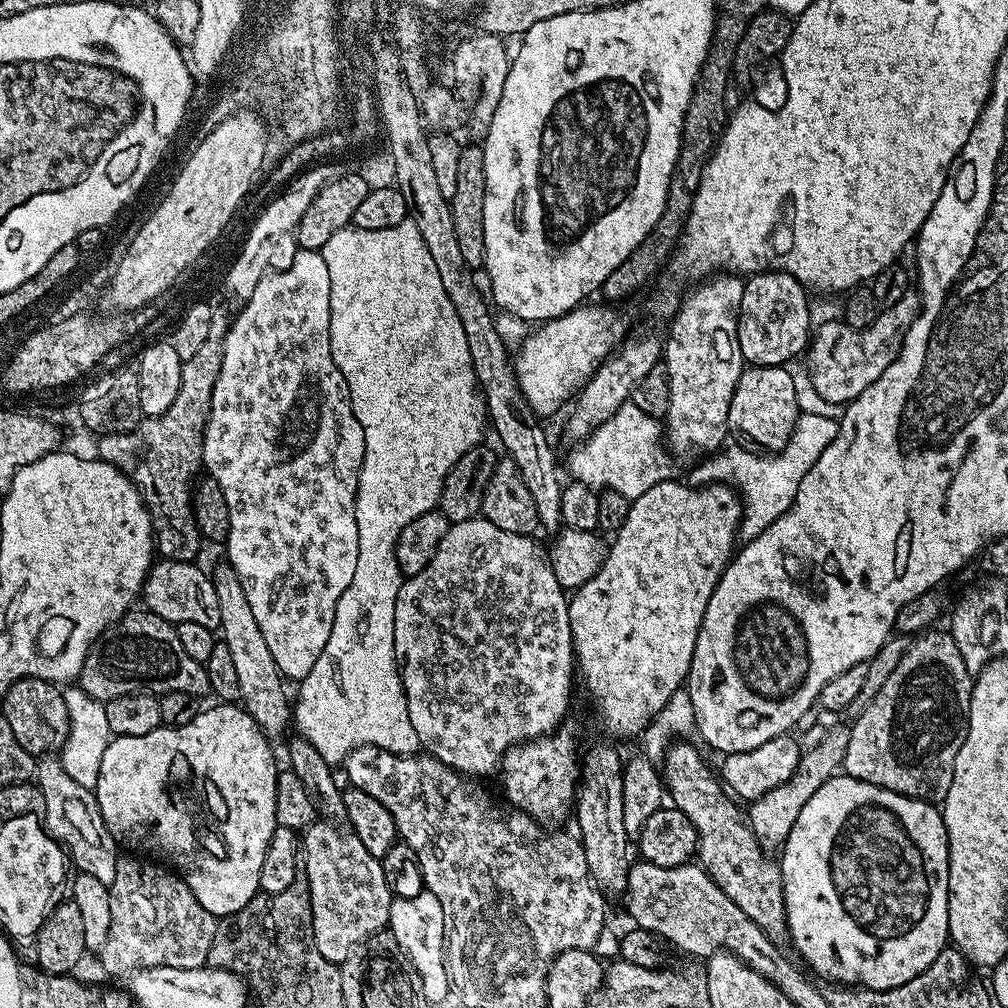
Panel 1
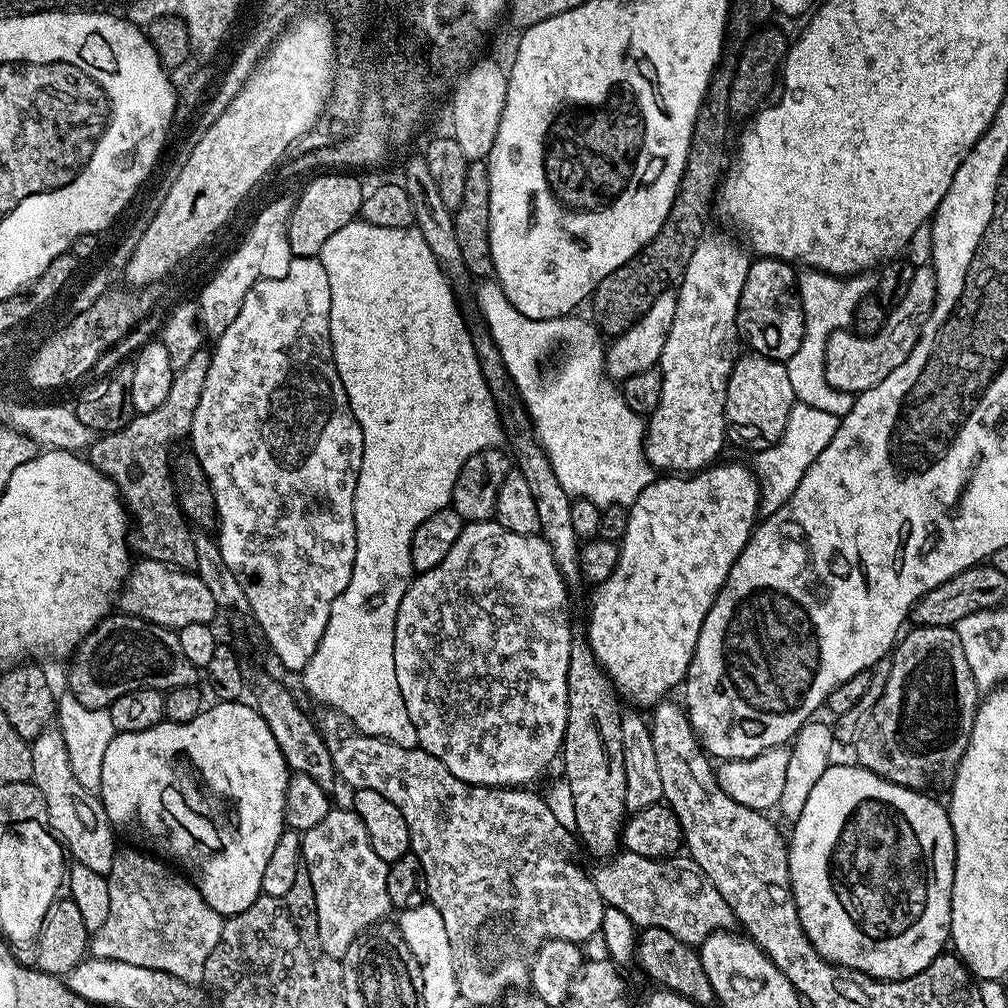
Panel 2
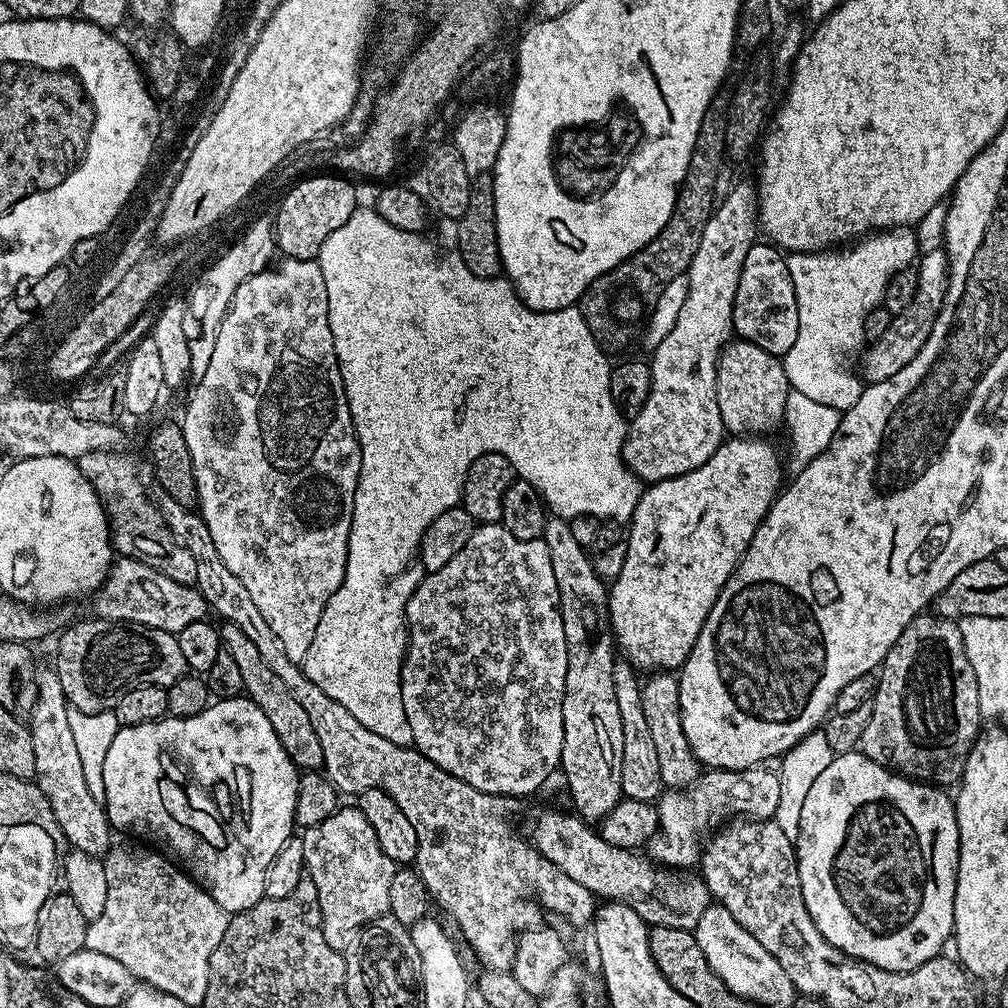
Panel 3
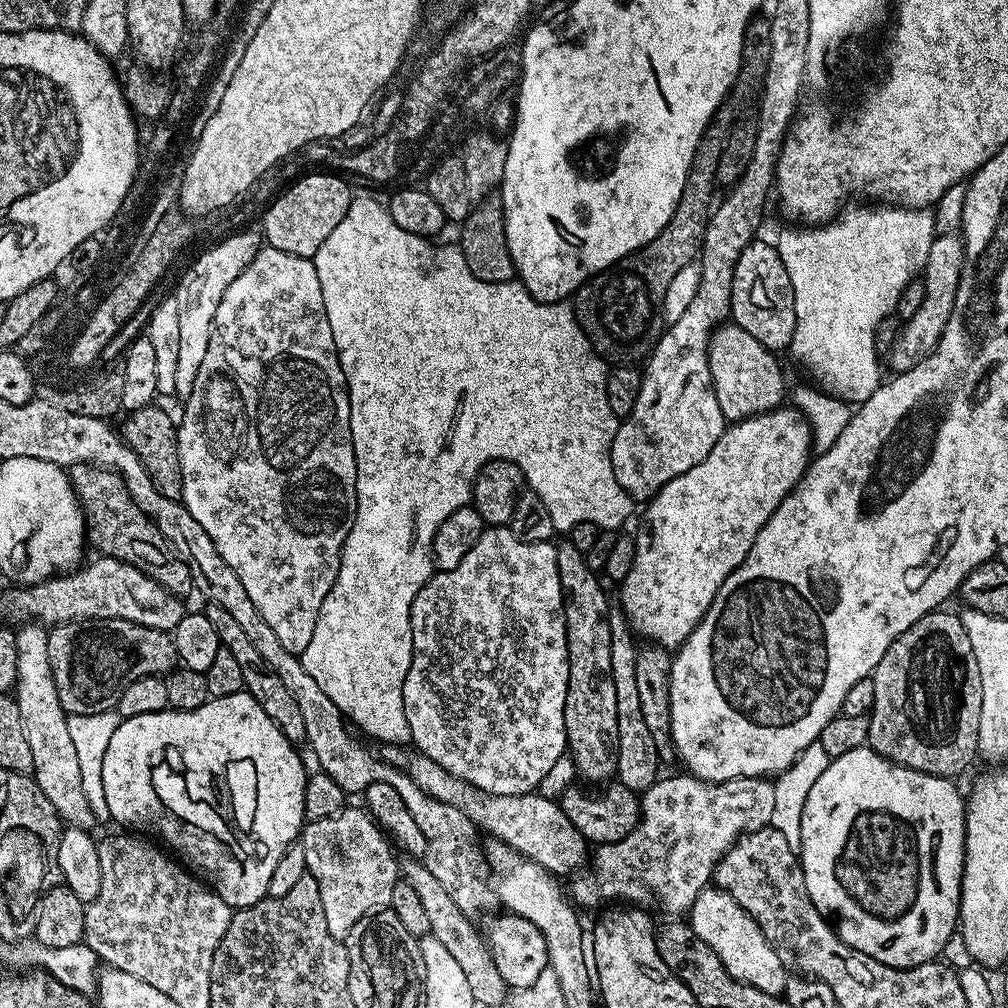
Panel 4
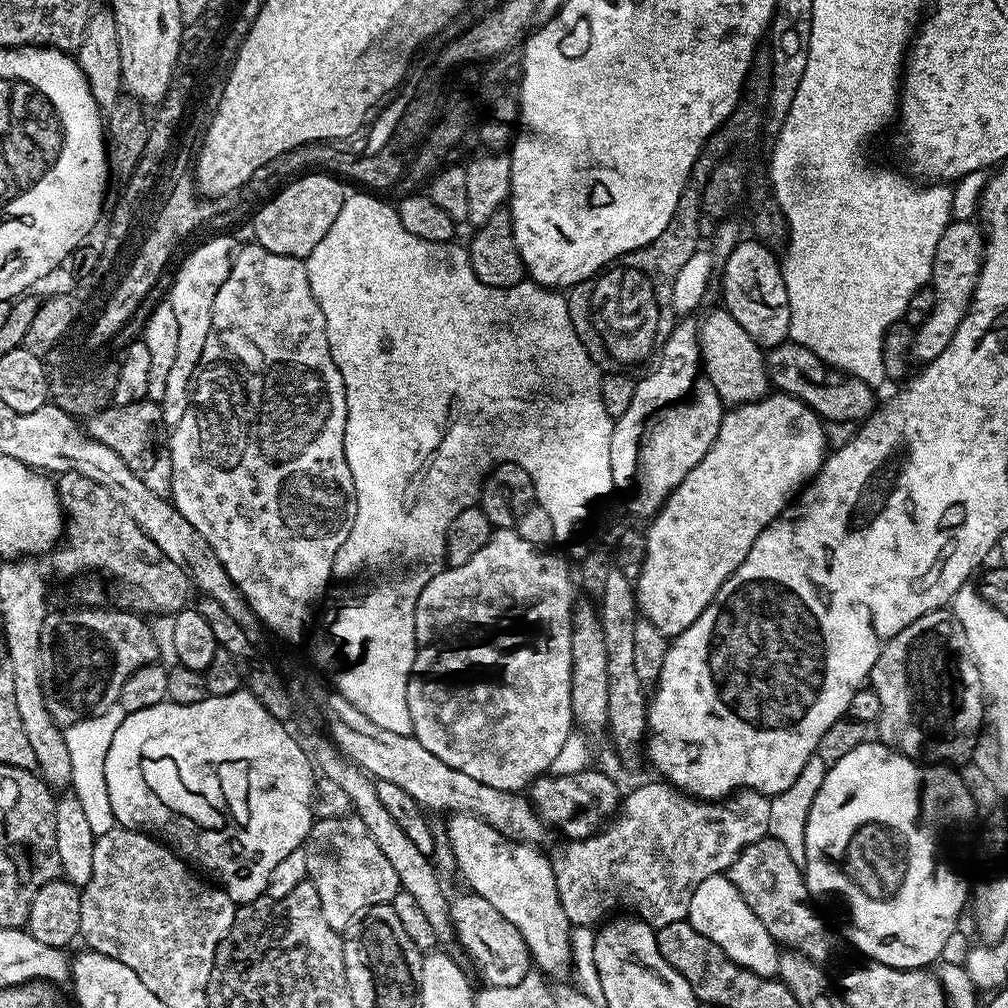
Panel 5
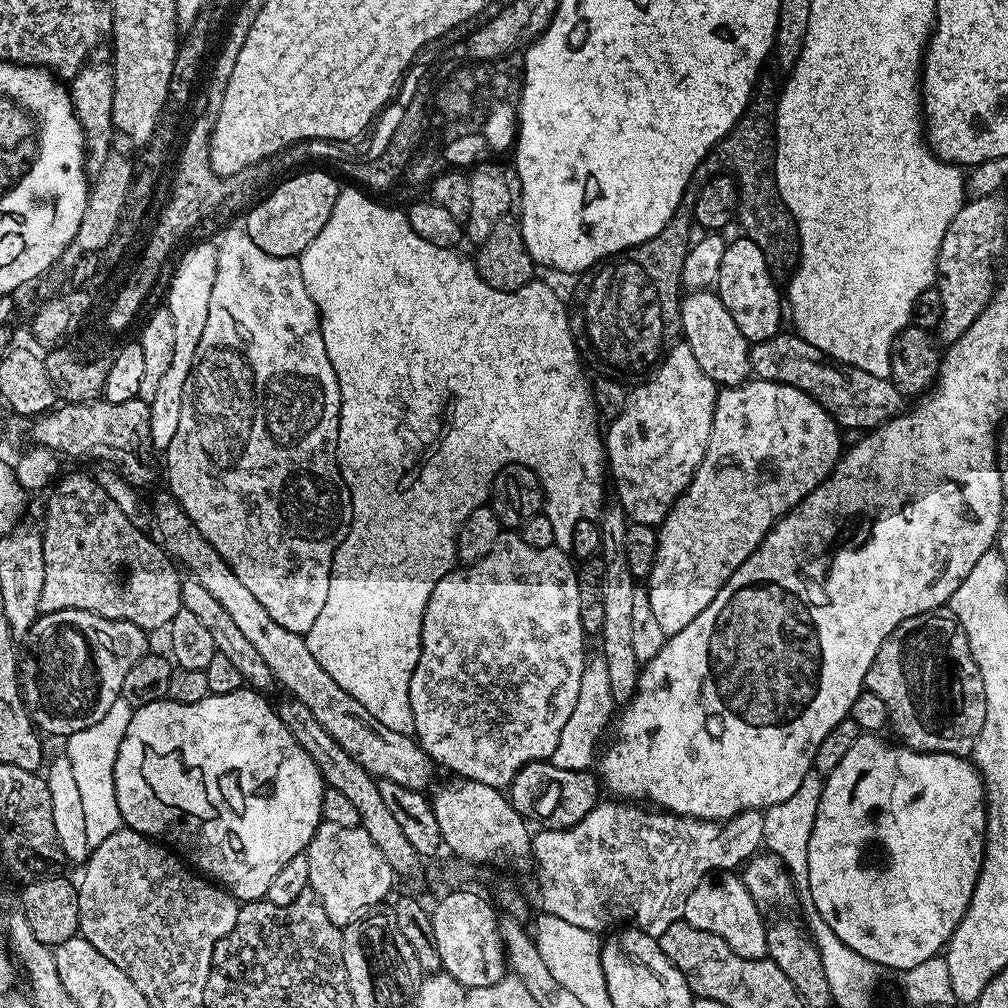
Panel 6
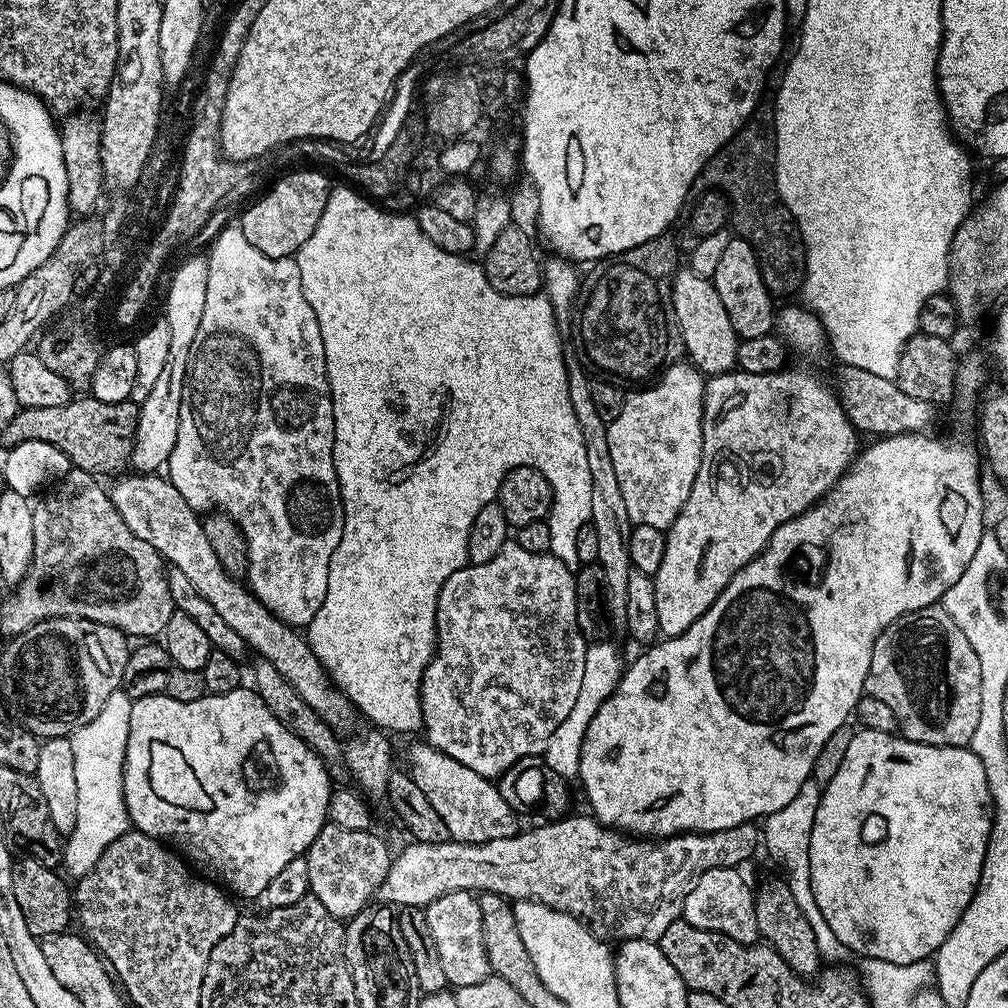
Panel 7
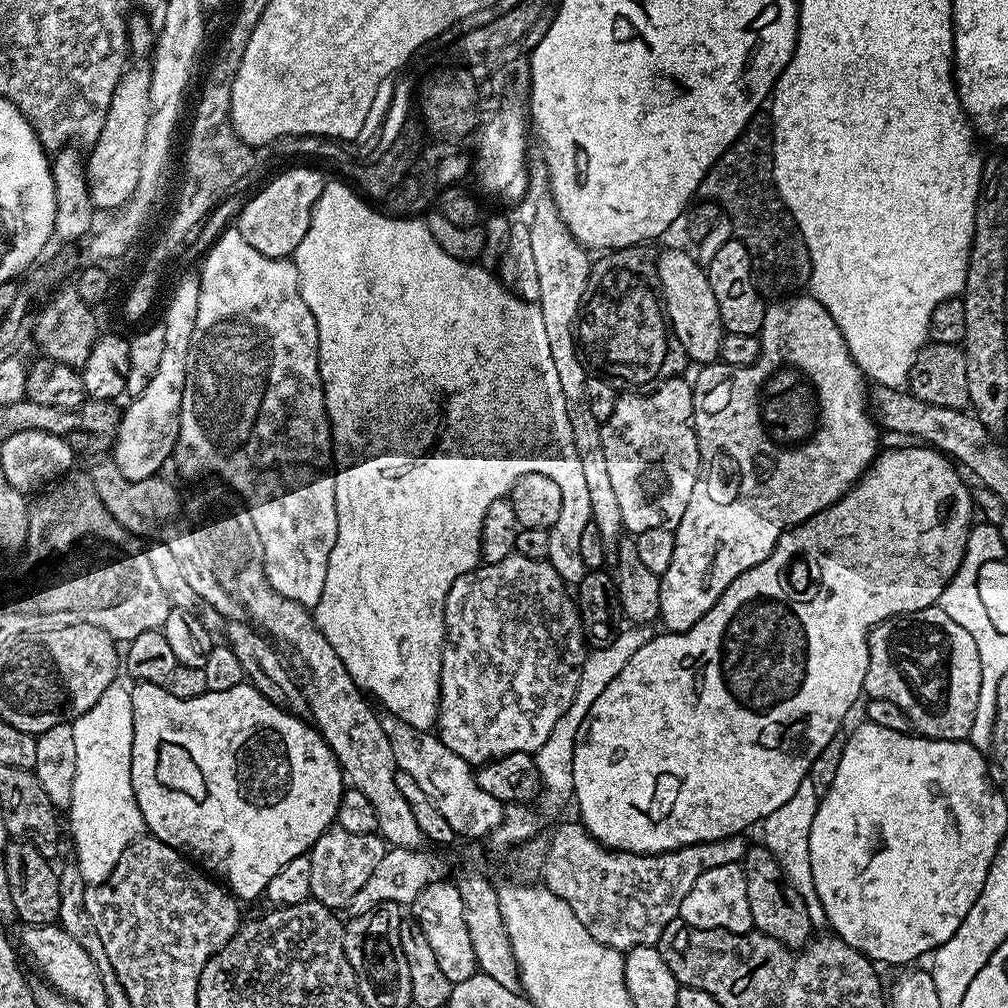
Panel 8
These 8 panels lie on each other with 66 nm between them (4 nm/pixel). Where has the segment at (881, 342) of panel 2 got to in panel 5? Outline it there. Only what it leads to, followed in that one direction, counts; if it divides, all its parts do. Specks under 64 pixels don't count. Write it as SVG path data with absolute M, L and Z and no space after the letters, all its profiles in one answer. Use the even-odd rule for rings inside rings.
M959 218L953 219L942 238L938 238L938 250L934 250L930 281L930 287L934 290L933 310L920 327L915 329L910 345L913 361L927 362L938 358L938 354L942 354L942 350L950 346L950 338L954 338L958 322L962 322L962 318L968 312L968 305L972 302L972 291L976 289L976 280L980 277L980 262L984 259L986 243L981 225L976 224Z

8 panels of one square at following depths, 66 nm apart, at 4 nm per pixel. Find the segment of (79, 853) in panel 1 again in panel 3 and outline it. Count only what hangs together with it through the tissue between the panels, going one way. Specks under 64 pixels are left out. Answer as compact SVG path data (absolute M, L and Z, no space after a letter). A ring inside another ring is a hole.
M48 670L39 673L36 685L38 698L30 713L36 771L34 782L42 790L42 794L46 794L50 810L54 810L61 837L65 841L68 839L72 843L71 847L77 851L103 857L113 843L114 829L108 823L108 813L104 811L103 803L96 800L94 794L90 794L90 786L86 786L86 778L82 778L82 762L70 731L70 705L64 697L62 682L58 682L55 671Z

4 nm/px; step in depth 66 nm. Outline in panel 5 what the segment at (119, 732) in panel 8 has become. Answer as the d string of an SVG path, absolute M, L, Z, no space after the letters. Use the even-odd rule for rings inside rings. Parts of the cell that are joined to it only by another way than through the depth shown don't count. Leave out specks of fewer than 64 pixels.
M115 707L97 716L87 716L85 720L74 722L63 729L66 750L70 750L70 792L78 798L78 802L82 802L90 830L96 836L117 827L114 810L110 810L110 794L106 794L106 750L110 750L110 742L114 742L114 734L123 721L121 709Z

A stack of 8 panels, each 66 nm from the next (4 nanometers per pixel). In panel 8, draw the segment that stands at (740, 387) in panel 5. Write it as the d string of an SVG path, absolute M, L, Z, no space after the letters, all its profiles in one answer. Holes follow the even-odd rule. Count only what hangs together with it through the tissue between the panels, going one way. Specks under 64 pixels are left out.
M672 248L661 256L657 255L655 261L662 303L673 336L680 339L684 352L693 365L707 366L717 363L726 333L718 314L718 298L714 298L705 265L693 253L691 256L680 248Z

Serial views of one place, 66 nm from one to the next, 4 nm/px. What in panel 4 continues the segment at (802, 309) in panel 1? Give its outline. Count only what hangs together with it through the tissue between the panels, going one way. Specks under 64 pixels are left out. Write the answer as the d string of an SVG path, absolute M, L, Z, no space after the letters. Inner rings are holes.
M757 238L742 250L742 258L734 266L734 282L730 294L731 323L742 326L746 334L751 334L766 346L769 352L779 353L780 348L787 349L794 334L794 286L790 286L790 274L782 266L775 243L767 244L763 238Z

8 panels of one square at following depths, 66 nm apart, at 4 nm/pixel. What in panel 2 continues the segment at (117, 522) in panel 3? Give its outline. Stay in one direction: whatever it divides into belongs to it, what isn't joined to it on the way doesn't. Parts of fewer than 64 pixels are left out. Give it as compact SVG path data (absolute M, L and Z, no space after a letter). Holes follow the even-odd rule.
M202 350L198 354L194 354L194 358L190 358L190 362L186 362L186 366L175 369L170 382L170 394L166 394L166 398L162 402L162 406L158 406L158 410L133 415L132 420L125 428L117 432L105 432L97 435L86 449L88 463L95 466L106 478L110 478L115 482L116 488L120 492L120 499L123 500L125 508L128 509L129 517L135 521L135 551L137 553L140 551L139 555L141 557L157 560L160 563L168 564L172 568L183 570L195 569L198 564L198 557L193 529L190 527L188 520L185 519L173 488L173 472L170 461L174 456L172 447L183 436L185 439L192 431L194 410L198 410L198 400L202 398L202 388L206 386L209 359L210 356L207 351Z

